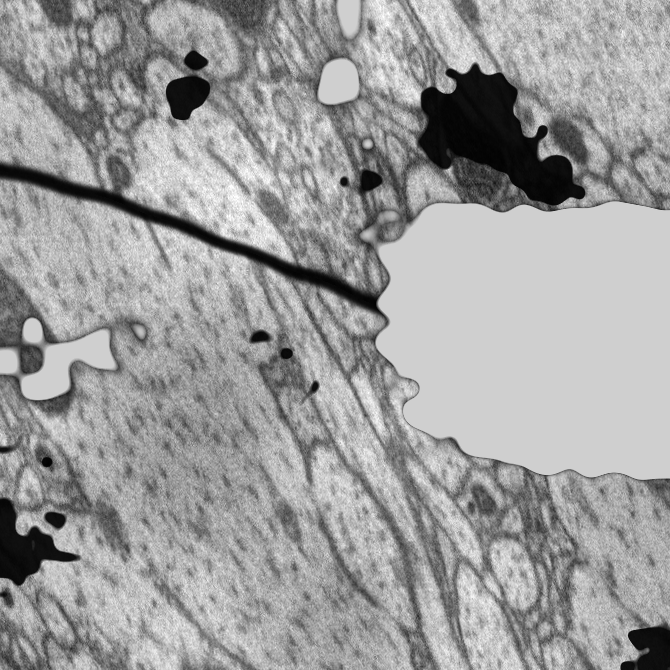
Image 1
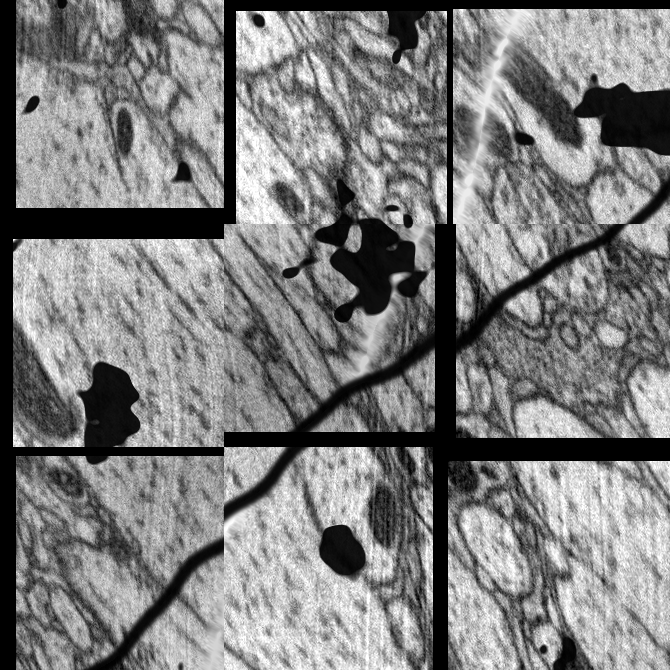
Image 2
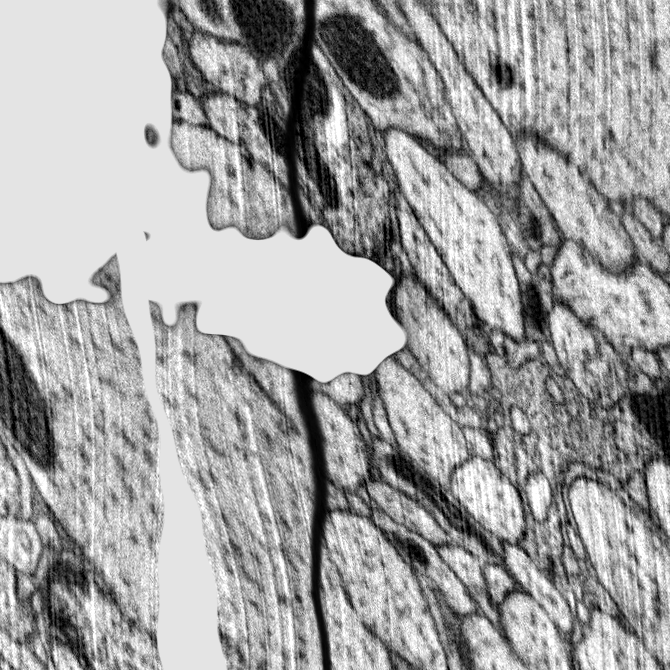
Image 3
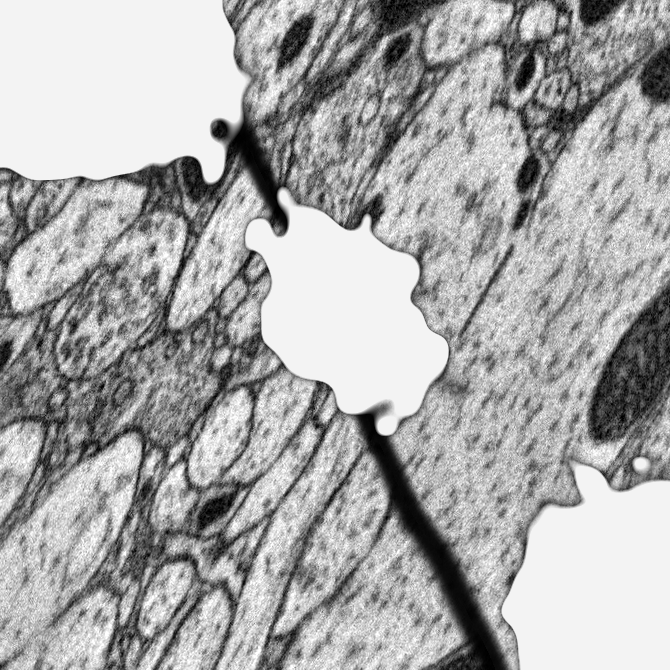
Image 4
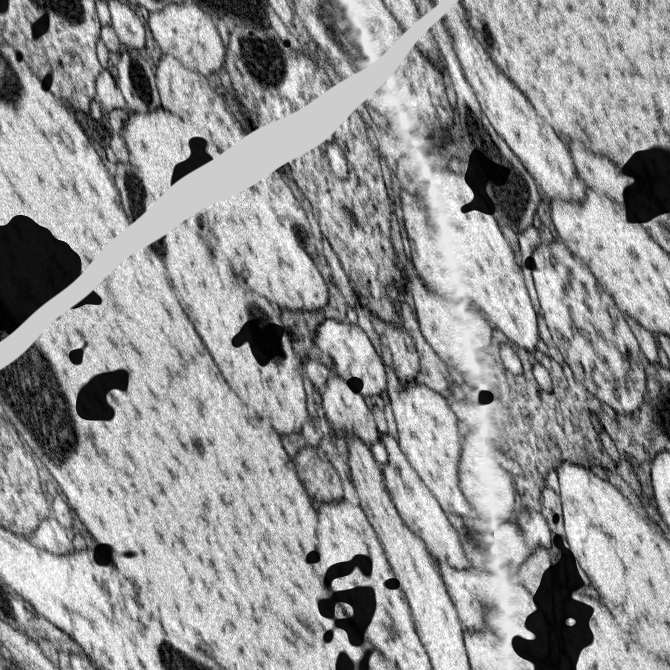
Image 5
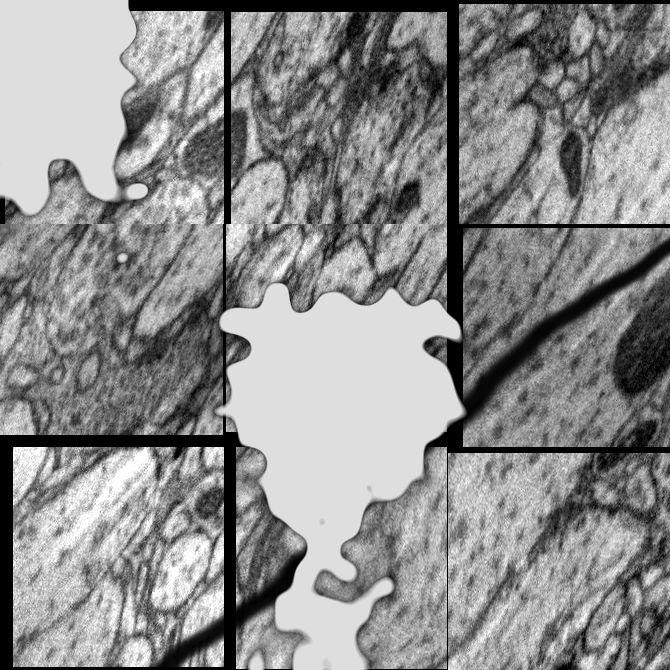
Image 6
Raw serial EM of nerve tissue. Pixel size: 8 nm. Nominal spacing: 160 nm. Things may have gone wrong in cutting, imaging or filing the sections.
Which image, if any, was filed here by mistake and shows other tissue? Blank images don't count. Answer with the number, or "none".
none

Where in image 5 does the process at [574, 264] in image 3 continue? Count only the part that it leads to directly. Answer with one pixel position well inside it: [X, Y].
[630, 266]

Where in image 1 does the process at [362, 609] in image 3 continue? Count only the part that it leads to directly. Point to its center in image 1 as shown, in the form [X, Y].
[368, 545]

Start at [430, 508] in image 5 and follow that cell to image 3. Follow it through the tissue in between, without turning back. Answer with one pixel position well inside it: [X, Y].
[396, 505]

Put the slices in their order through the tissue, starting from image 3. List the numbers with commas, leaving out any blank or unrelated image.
3, 5, 4, 1, 6, 2

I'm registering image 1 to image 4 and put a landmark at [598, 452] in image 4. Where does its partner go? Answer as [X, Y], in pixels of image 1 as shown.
[60, 433]

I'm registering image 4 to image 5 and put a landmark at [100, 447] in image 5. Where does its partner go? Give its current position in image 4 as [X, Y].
[567, 438]

